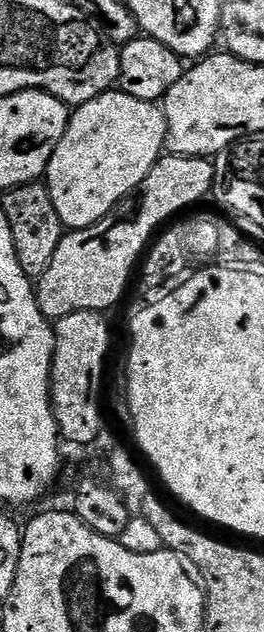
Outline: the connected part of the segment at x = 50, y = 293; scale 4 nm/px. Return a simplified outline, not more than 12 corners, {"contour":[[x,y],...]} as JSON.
{"contour":[[162,155],[137,213],[66,231],[35,284],[50,322],[105,314],[214,161]]}

